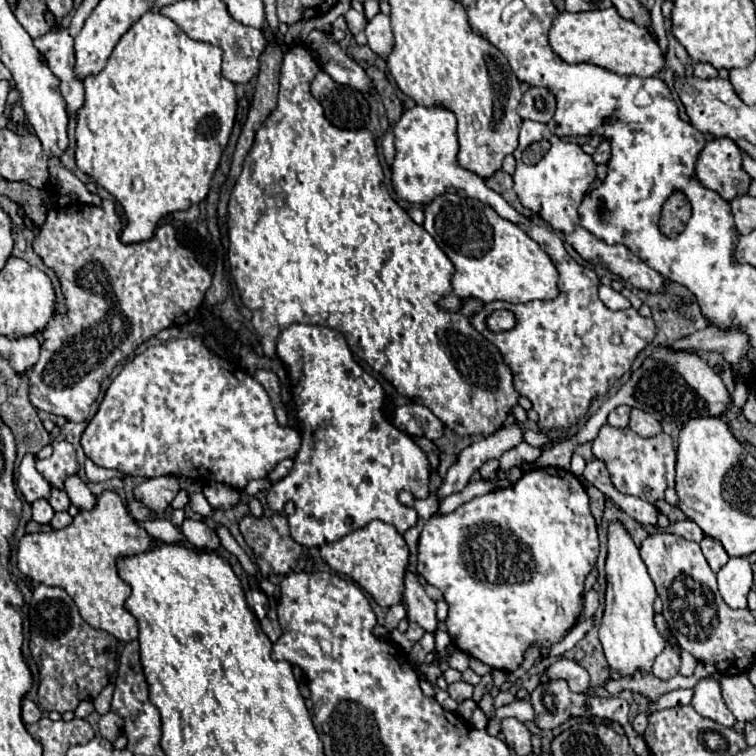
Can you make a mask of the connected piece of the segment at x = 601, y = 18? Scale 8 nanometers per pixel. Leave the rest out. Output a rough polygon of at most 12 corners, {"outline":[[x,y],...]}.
{"outline":[[605,10],[561,12],[553,52],[615,74],[665,66],[649,28]]}

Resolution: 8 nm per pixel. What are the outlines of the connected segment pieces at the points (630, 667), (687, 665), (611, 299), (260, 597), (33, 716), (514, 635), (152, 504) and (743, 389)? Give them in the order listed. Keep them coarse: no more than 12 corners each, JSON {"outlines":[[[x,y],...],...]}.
{"outlines":[[[619,520],[607,530],[599,640],[623,676],[665,640],[657,592]],[[681,652],[681,674],[693,676],[697,660],[689,652]],[[611,286],[599,288],[599,298],[611,310],[631,306],[621,292]],[[259,590],[247,592],[247,602],[259,620],[267,616],[267,596]],[[25,698],[21,716],[25,724],[33,724],[41,718],[41,710],[35,702]],[[533,468],[427,520],[451,642],[545,654],[599,554],[585,486]],[[175,476],[149,478],[135,496],[155,512],[171,504],[179,482]],[[736,384],[732,394],[735,407],[742,413],[748,388]]]}

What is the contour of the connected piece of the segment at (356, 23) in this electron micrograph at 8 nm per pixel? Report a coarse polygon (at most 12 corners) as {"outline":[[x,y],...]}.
{"outline":[[347,10],[345,20],[351,34],[365,28],[367,20],[357,10]]}

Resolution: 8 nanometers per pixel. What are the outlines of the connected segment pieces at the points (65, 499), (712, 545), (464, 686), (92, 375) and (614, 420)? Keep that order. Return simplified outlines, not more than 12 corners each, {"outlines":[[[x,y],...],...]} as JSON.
{"outlines":[[[51,488],[49,504],[55,512],[67,510],[71,502],[63,490]],[[705,536],[701,550],[713,572],[727,564],[729,554],[715,538]],[[467,682],[447,686],[447,694],[455,702],[473,696],[473,686]],[[111,200],[51,208],[33,252],[67,312],[27,370],[83,422],[101,382],[191,322],[211,274],[169,224],[123,244]],[[617,406],[607,424],[613,428],[625,428],[629,424],[627,406]]]}

